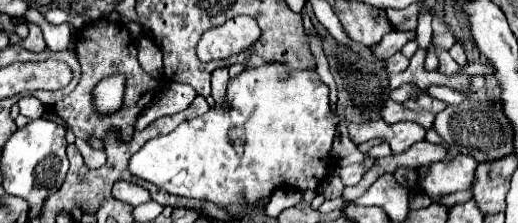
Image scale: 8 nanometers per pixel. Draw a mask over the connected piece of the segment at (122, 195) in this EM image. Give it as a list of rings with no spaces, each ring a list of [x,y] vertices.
[[[117,181],[117,185],[113,185],[111,193],[113,193],[115,199],[119,199],[123,203],[129,203],[133,207],[137,207],[141,203],[147,203],[151,199],[147,189],[143,189],[141,185],[129,183],[129,181]]]

